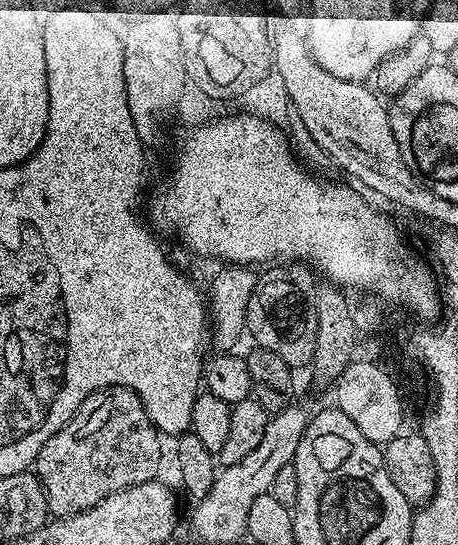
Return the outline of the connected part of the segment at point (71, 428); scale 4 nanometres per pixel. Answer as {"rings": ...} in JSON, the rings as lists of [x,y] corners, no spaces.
{"rings":[[[112,385],[90,394],[80,404],[79,411],[56,434],[46,439],[42,451],[36,456],[34,472],[38,477],[44,477],[44,490],[52,500],[52,508],[58,511],[58,517],[66,517],[94,507],[118,491],[157,480],[161,440],[162,434],[152,424],[150,415],[146,415],[140,394],[126,385]]]}

